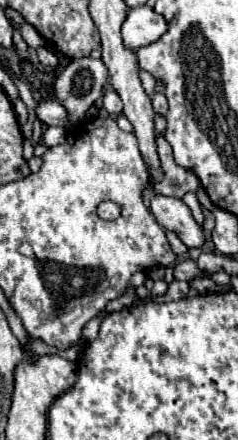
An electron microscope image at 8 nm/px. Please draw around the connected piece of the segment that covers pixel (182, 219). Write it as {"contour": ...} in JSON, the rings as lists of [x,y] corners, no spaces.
{"contour":[[[155,195],[151,199],[151,213],[169,231],[175,231],[187,247],[201,247],[205,243],[203,227],[195,221],[189,207],[177,197]]]}

